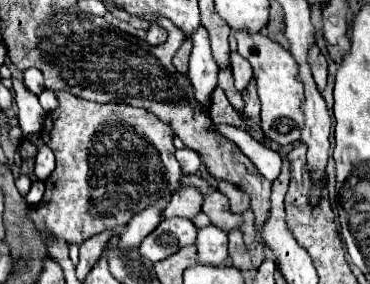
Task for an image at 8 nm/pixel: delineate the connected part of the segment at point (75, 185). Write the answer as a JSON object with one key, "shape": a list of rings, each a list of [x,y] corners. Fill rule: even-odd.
{"shape":[[[55,91],[55,97],[59,105],[53,113],[45,117],[41,137],[45,145],[53,149],[57,167],[45,181],[47,189],[41,203],[27,207],[29,219],[35,225],[43,243],[47,235],[53,235],[55,239],[63,239],[69,247],[81,245],[85,239],[101,233],[103,229],[125,227],[135,213],[143,211],[147,205],[153,205],[161,195],[169,195],[185,185],[197,185],[199,189],[207,187],[207,183],[197,177],[181,175],[179,163],[175,159],[173,131],[167,123],[159,121],[159,117],[155,117],[151,111],[137,109],[125,103],[101,105],[79,99],[67,91]]]}

